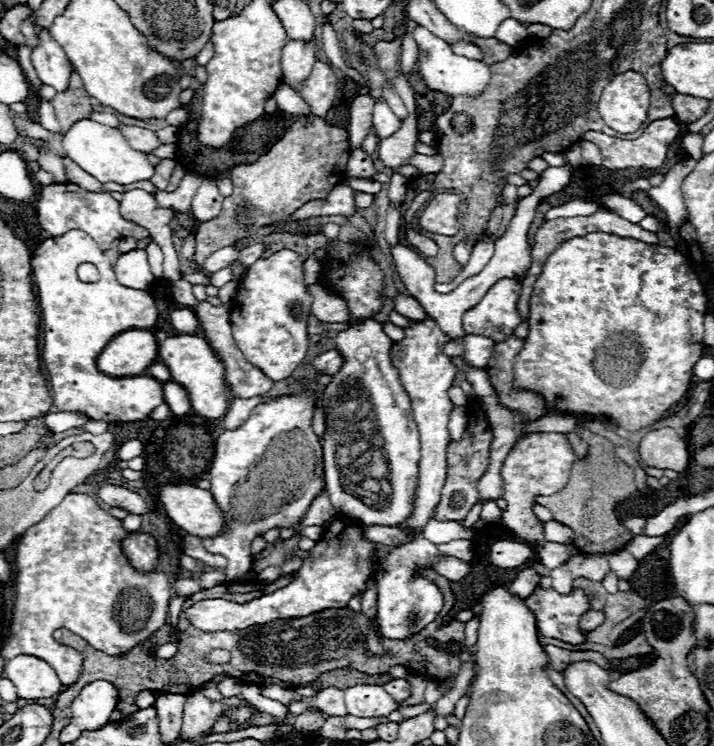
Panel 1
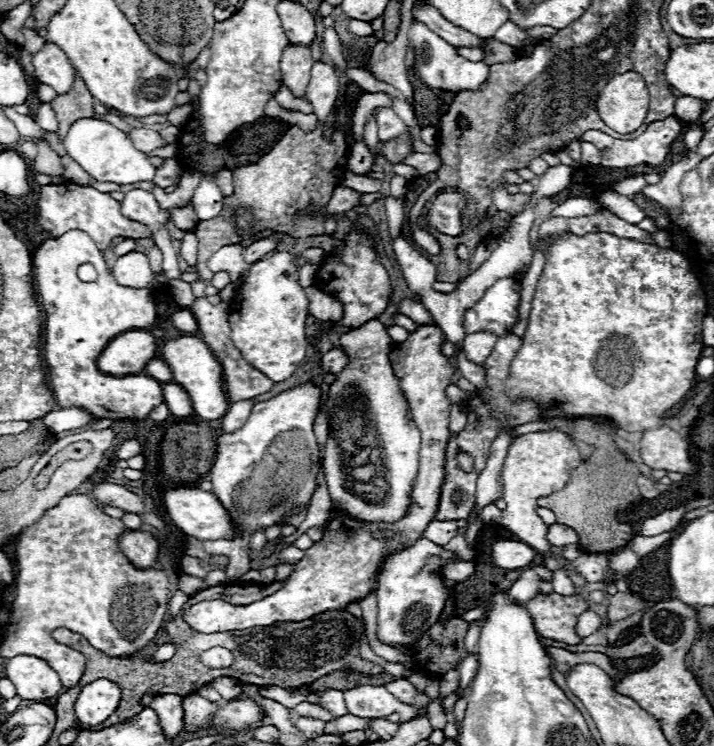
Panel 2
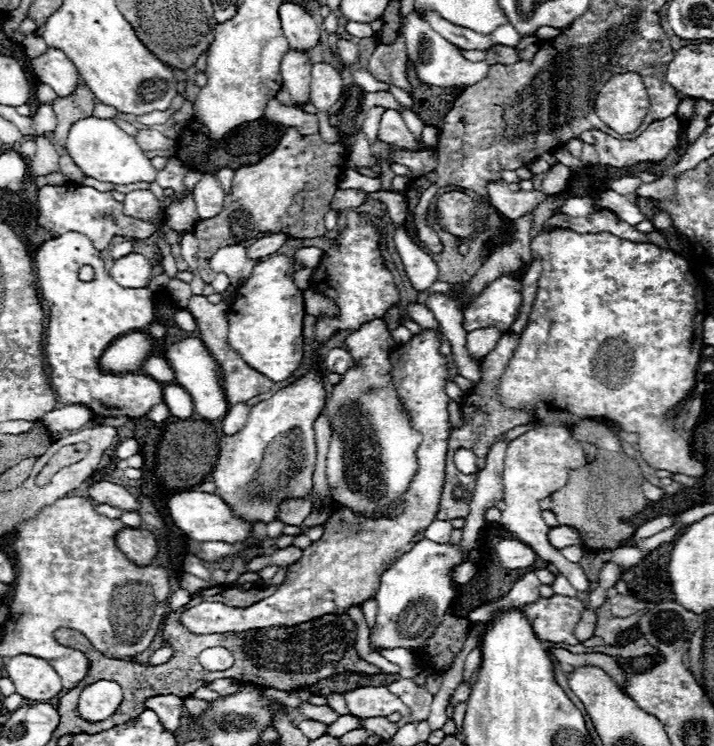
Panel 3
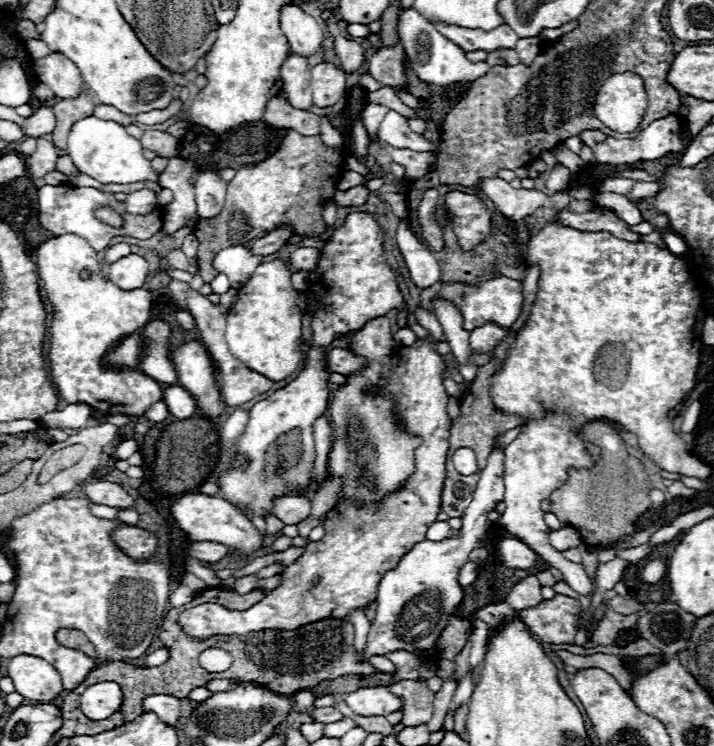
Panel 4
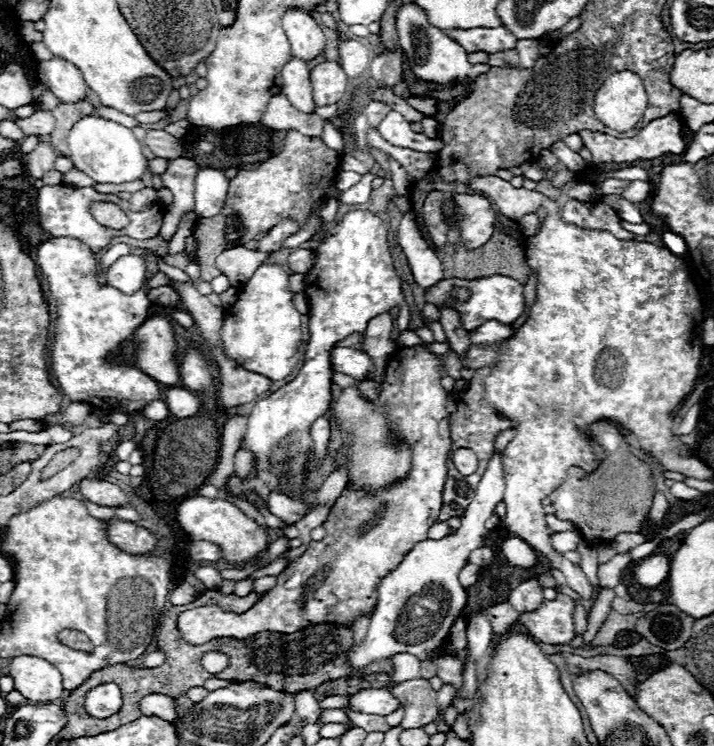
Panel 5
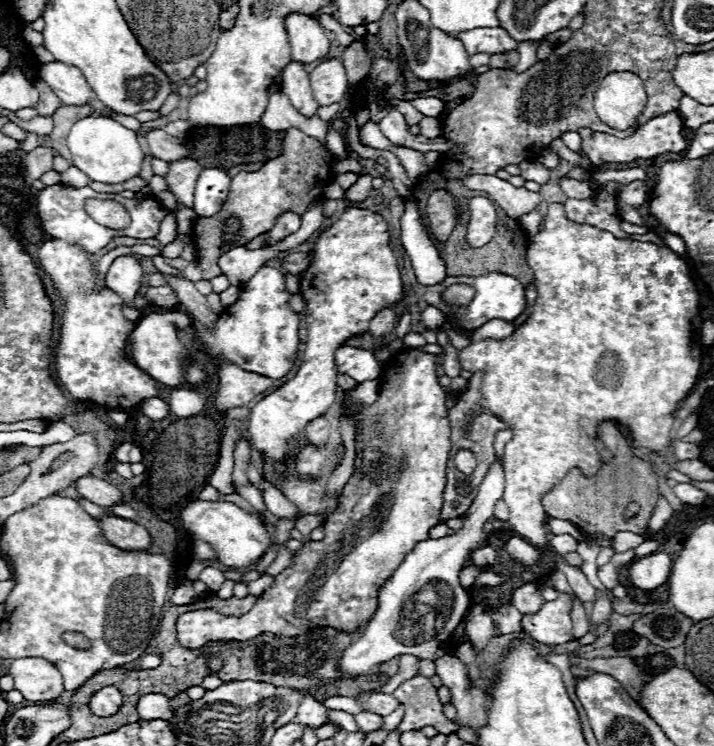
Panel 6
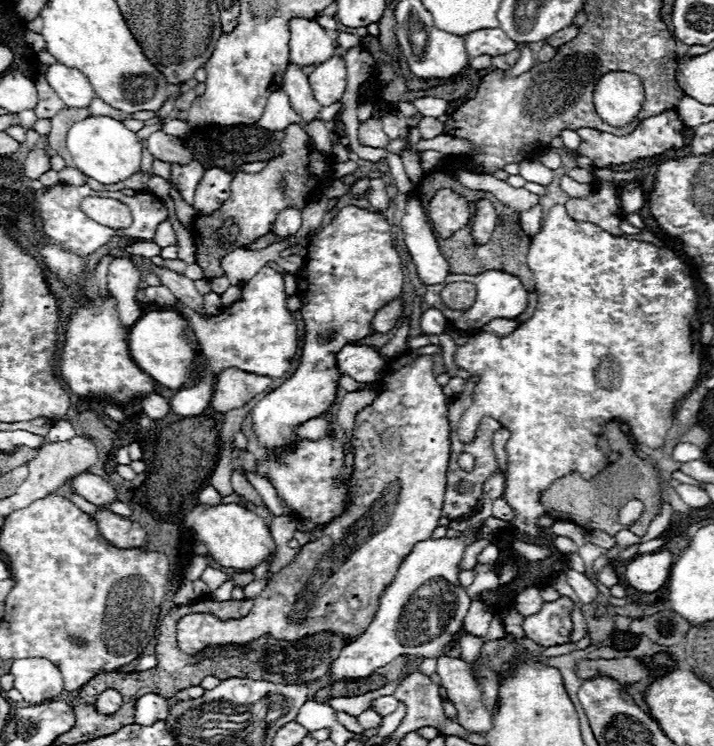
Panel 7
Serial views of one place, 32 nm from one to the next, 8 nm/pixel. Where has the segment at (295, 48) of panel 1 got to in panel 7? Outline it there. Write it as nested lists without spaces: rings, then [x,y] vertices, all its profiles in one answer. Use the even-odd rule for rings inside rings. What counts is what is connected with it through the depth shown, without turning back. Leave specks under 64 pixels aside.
[[[290,64],[282,76],[282,90],[288,94],[292,108],[304,118],[314,120],[320,118],[320,104],[312,96],[312,88],[308,82],[308,76],[298,64]]]

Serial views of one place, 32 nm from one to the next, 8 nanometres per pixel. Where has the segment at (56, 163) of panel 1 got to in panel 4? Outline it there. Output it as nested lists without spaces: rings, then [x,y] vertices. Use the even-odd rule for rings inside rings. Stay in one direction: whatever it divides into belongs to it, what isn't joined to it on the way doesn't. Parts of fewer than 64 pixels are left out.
[[[38,138],[36,140],[36,152],[32,156],[26,156],[26,170],[30,176],[34,178],[42,178],[48,172],[56,170],[56,160],[58,160],[58,152],[54,148],[54,144],[46,138]]]

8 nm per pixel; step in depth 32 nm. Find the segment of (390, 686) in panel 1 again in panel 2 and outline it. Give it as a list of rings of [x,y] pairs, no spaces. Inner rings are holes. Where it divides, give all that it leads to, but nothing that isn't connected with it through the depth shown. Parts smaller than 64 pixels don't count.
[[[398,678],[398,680],[394,680],[394,682],[388,682],[384,688],[386,688],[394,698],[398,698],[400,702],[406,702],[406,704],[410,704],[410,706],[414,706],[414,708],[420,708],[420,706],[428,706],[428,704],[430,704],[424,694],[422,694],[422,696],[416,696],[414,686],[412,686],[406,678]]]

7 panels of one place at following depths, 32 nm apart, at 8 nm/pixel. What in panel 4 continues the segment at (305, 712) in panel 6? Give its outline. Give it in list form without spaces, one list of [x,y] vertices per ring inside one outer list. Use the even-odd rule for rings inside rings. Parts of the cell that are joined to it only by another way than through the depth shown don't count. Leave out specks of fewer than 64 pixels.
[[[300,690],[300,692],[296,694],[296,712],[304,714],[304,710],[306,710],[308,706],[314,706],[312,700],[314,700],[314,696],[312,696],[310,690]]]

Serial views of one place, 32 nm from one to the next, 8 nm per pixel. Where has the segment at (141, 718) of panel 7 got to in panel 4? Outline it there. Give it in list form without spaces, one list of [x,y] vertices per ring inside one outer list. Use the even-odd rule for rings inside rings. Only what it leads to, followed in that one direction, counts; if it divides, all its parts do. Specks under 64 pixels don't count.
[[[156,694],[156,696],[148,696],[142,702],[142,706],[144,706],[144,712],[154,712],[166,726],[176,728],[178,718],[180,718],[180,698]]]

